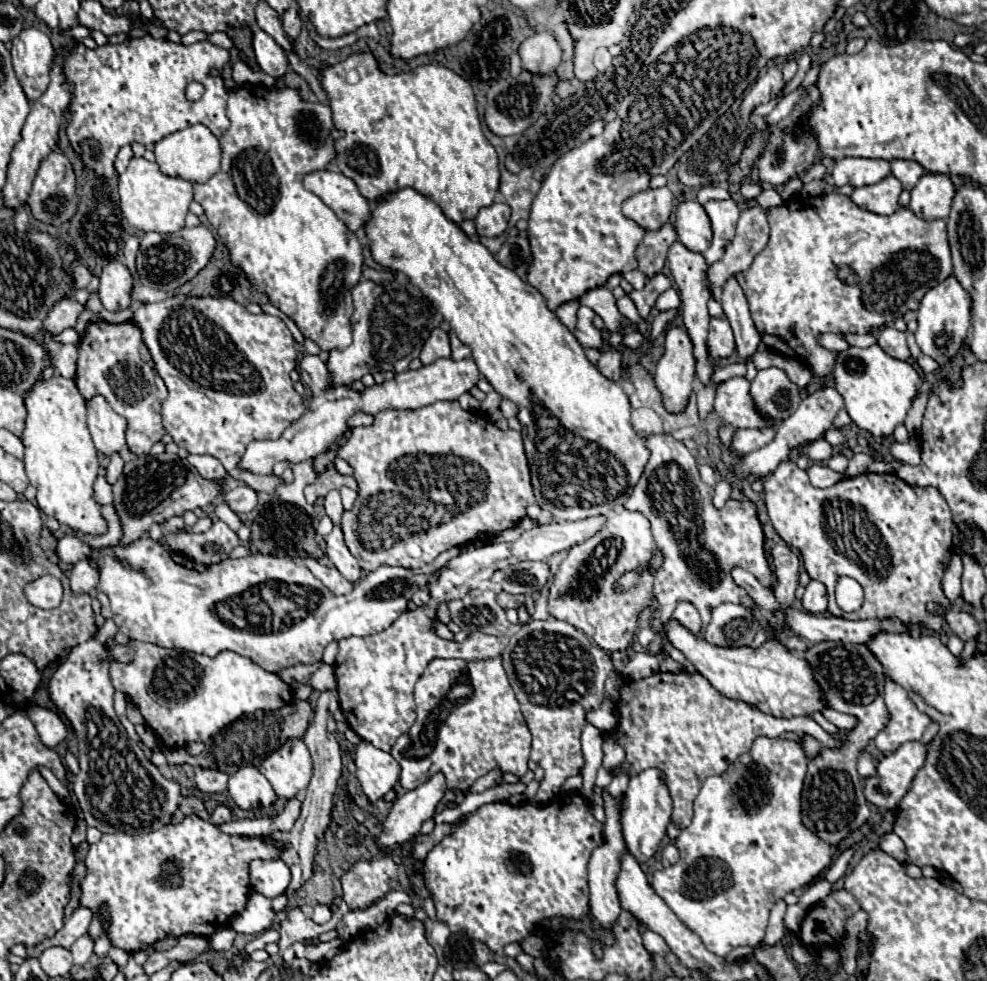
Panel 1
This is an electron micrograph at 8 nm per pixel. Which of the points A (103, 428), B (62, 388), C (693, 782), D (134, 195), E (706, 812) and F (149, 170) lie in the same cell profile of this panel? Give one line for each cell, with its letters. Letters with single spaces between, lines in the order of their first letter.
A
B
C
D F
E

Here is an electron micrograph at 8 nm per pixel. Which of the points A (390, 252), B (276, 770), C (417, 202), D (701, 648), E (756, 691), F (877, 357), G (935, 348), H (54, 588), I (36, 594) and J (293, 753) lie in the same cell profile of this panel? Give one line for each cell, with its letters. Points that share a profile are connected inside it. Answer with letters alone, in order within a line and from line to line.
A C
B J
D E
F
G
H I

